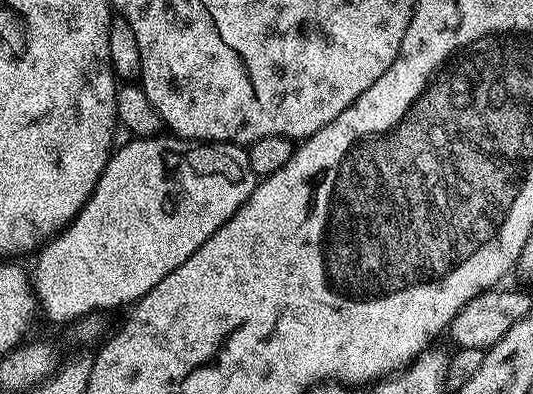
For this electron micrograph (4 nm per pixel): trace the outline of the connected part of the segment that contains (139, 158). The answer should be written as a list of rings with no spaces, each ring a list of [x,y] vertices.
[[[162,134],[153,136],[150,140],[135,138],[127,146],[116,149],[109,157],[107,166],[103,170],[91,198],[81,207],[78,216],[36,253],[37,265],[31,268],[31,283],[33,291],[37,294],[40,309],[44,315],[46,312],[55,323],[65,324],[68,320],[75,319],[74,321],[76,321],[78,318],[85,318],[96,313],[93,312],[96,308],[121,308],[124,304],[126,306],[136,304],[151,289],[159,286],[159,282],[163,282],[163,278],[167,278],[167,274],[171,274],[171,270],[175,270],[175,266],[183,266],[183,262],[187,262],[187,258],[191,258],[191,254],[195,254],[195,250],[199,250],[199,246],[203,246],[203,242],[207,242],[207,238],[211,238],[211,234],[215,234],[215,230],[219,230],[219,226],[223,226],[223,222],[232,218],[235,210],[239,210],[239,206],[243,206],[243,202],[247,202],[258,179],[259,177],[251,170],[248,151],[240,144],[182,140],[172,134]]]

